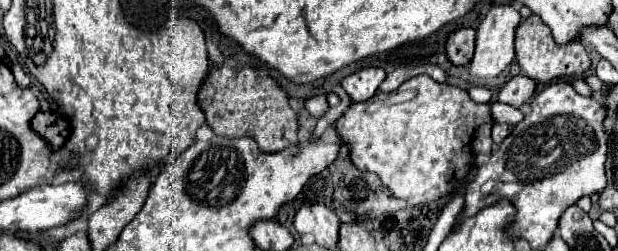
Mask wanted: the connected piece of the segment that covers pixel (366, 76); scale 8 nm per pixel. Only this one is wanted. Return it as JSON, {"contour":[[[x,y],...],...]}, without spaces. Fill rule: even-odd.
{"contour":[[[362,68],[352,76],[344,78],[342,88],[348,92],[348,96],[354,102],[364,102],[378,92],[378,86],[382,84],[384,78],[386,78],[386,72],[382,68]]]}

